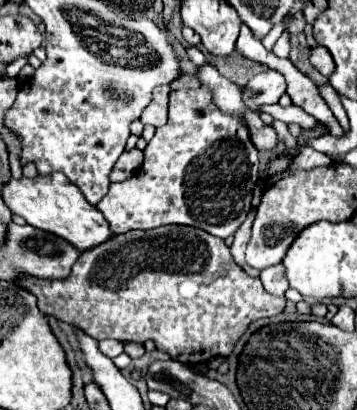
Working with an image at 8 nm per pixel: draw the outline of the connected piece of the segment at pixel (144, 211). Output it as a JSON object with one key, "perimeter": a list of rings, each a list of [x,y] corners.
{"perimeter":[[[198,86],[194,90],[176,90],[170,94],[168,122],[156,128],[154,138],[146,146],[140,172],[120,184],[110,184],[108,194],[98,202],[98,210],[110,224],[114,234],[128,230],[152,230],[164,224],[184,224],[202,228],[212,236],[228,238],[240,228],[250,210],[252,190],[258,182],[258,152],[242,118],[220,114],[212,104],[212,92]]]}

